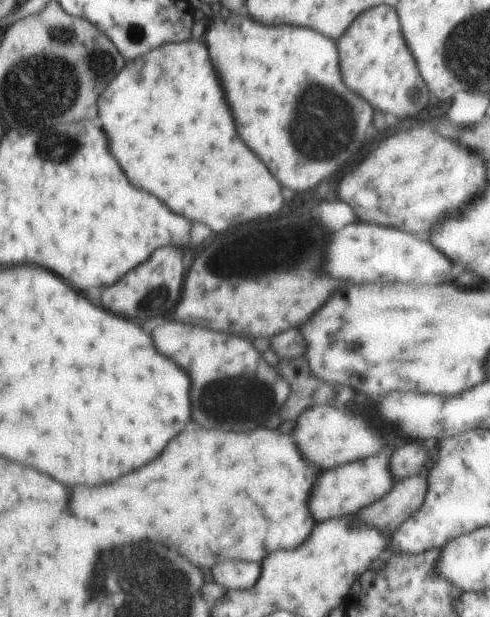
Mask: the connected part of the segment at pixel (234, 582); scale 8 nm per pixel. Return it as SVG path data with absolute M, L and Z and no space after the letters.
M230 560L230 562L216 564L216 568L212 568L212 574L214 580L222 584L227 591L247 590L254 588L260 580L262 564Z

